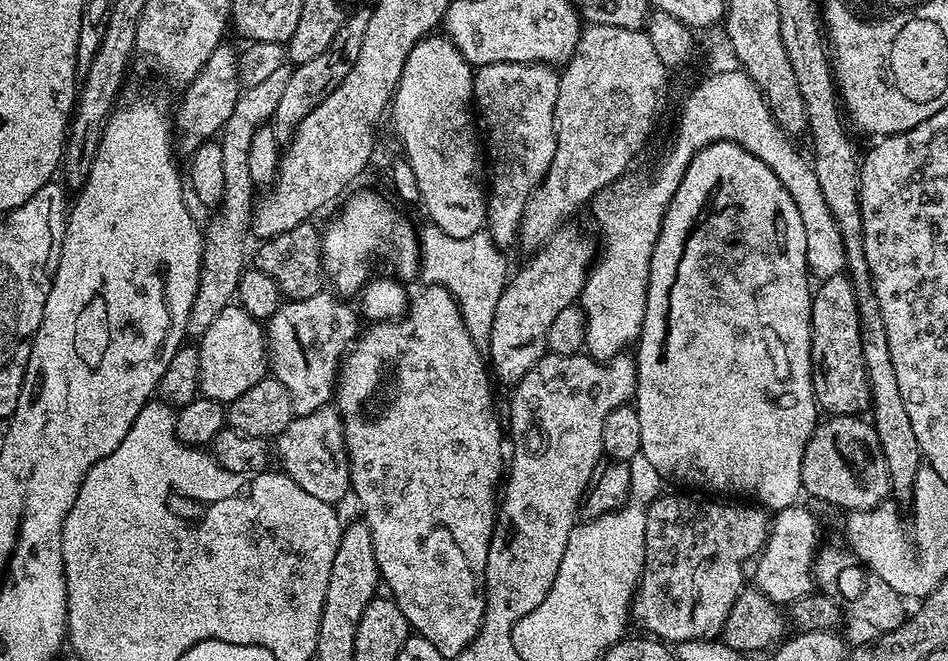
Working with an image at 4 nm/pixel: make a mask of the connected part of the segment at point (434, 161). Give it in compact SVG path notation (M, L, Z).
M443 35L431 36L417 40L410 50L390 104L390 116L392 114L395 119L396 136L408 155L405 156L406 162L412 167L422 204L424 200L425 206L428 207L427 219L437 224L446 234L450 234L450 238L470 238L485 227L488 214L486 156L482 151L482 140L478 135L473 113L470 111L470 105L473 103L474 68L453 46L451 40Z

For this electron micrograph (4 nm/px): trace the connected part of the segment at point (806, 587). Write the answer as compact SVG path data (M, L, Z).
M811 509L804 516L796 516L792 528L788 528L787 522L780 524L774 538L769 539L765 551L757 559L753 582L755 589L777 604L791 604L810 594L814 588L812 569L821 543L819 540L820 528Z

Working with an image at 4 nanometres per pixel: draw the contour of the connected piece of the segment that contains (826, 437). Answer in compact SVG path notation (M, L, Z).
M834 416L825 419L812 432L812 439L808 441L804 457L802 458L802 488L805 493L817 496L836 508L846 508L849 513L862 511L870 512L889 499L890 477L888 461L880 449L880 439L875 428L867 419L855 416Z

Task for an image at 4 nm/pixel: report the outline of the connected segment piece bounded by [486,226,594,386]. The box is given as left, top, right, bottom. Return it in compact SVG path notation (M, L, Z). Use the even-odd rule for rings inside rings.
M572 227L559 228L539 252L529 255L528 261L517 272L515 269L514 275L504 285L502 298L498 298L498 310L494 310L494 326L486 352L489 352L487 355L495 379L508 386L518 383L546 355L545 349L541 345L540 349L536 343L547 337L550 322L558 318L560 311L579 301L584 283L588 281L594 263L592 240L586 233Z

